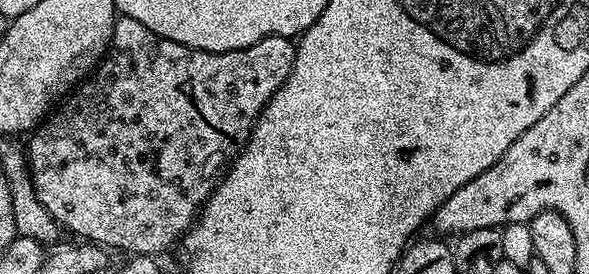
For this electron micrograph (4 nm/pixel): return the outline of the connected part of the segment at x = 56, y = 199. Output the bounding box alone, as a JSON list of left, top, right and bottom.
[27,17,296,256]

